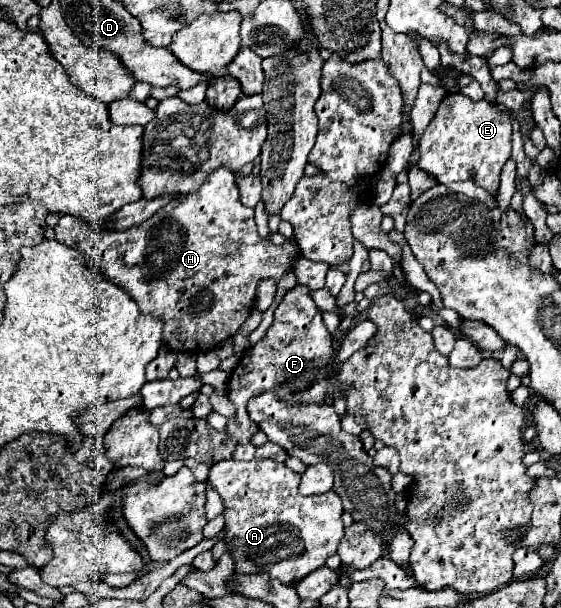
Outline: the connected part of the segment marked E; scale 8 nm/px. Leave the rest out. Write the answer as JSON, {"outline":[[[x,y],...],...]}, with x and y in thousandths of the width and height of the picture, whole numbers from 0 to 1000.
{"outline":[[[820,151],[799,155],[784,174],[763,214],[749,227],[749,270],[745,276],[770,286],[784,303],[806,303],[816,296],[848,296],[877,322],[888,319],[891,283],[909,260],[913,201],[909,188],[888,181],[866,164],[841,164]]]}

